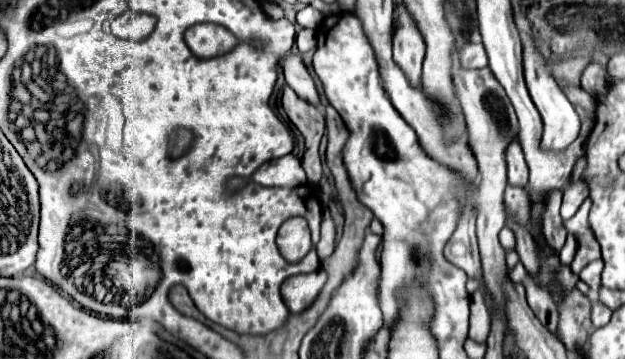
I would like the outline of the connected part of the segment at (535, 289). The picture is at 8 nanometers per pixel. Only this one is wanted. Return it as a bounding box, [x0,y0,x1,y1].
[526,279,558,335]

